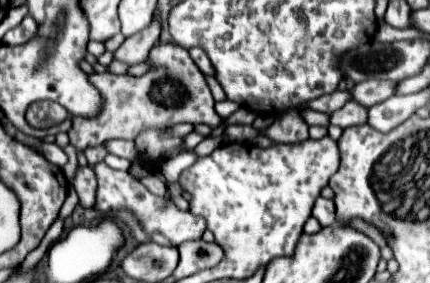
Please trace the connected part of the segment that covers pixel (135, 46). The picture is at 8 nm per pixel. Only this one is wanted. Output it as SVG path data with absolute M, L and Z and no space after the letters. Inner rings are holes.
M154 16L154 22L152 26L148 26L148 30L142 30L140 34L134 34L124 40L124 44L114 52L114 60L120 60L128 66L144 62L148 58L148 50L158 42L158 36L160 36L160 24L158 18Z

